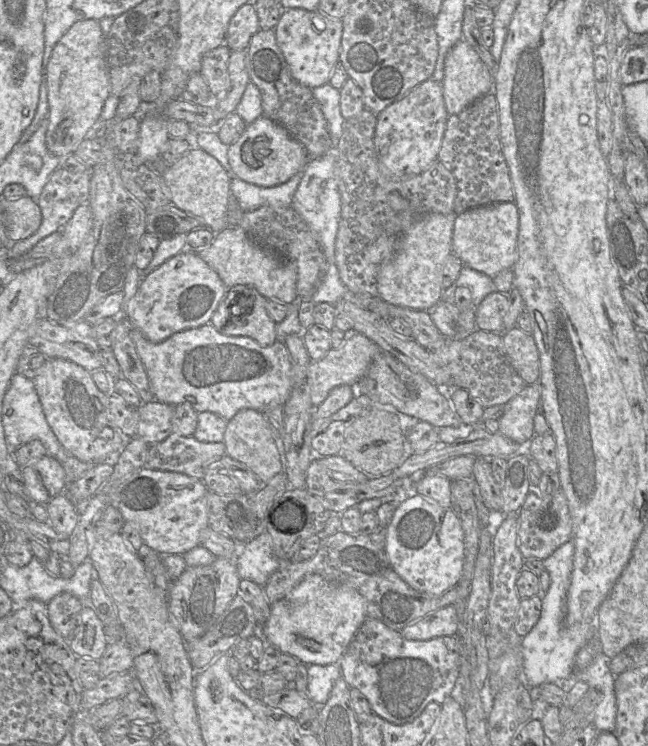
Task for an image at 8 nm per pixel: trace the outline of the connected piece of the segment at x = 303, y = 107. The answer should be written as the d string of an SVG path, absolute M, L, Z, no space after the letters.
M260 29L252 36L246 49L246 67L250 81L260 91L263 116L283 126L305 147L310 158L323 156L333 146L327 121L312 89L291 76L273 29Z

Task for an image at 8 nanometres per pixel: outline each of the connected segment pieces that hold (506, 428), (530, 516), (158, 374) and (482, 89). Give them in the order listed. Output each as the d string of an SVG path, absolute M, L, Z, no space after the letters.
M528 384L504 405L499 432L512 441L526 445L535 435L534 417L540 411L541 386Z
M560 488L552 495L530 491L518 511L518 547L523 557L545 560L569 540L572 540L572 521L563 490Z
M210 322L177 332L159 343L146 339L130 323L129 332L157 401L171 406L189 402L198 413L210 411L229 421L242 409L266 412L274 406L284 406L291 392L291 358L283 341L277 340L272 345L262 346L248 336L223 334Z
M459 40L449 51L441 82L445 108L449 115L460 113L474 101L493 92L494 74L476 51Z

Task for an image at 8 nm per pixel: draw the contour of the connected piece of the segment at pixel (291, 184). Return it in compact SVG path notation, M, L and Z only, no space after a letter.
M303 170L285 183L271 187L257 186L234 177L231 179L230 191L244 212L261 206L288 207L292 204L294 193L302 176Z

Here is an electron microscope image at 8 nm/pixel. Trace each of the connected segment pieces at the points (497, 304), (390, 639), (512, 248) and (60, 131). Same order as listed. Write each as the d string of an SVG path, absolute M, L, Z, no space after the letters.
M496 290L488 294L477 306L476 327L480 330L504 333L503 318L509 306L509 292L503 293Z
M366 618L338 664L350 688L357 688L368 700L372 711L396 725L417 718L431 702L442 704L455 694L461 660L461 641L457 636L440 636L429 640L407 640L400 632L374 618Z
M515 201L491 203L463 211L456 216L452 235L452 253L465 266L493 278L502 270L512 268L518 259L517 238L519 231L519 211Z
M98 20L75 22L54 46L46 67L49 125L46 147L54 155L65 158L99 119L110 93L109 72L105 58L105 35Z

